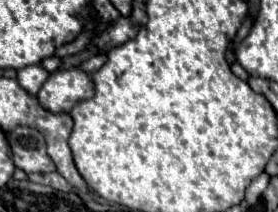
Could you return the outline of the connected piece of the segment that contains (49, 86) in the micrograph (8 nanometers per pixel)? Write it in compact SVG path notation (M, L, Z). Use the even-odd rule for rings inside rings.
M65 69L49 75L37 93L37 101L41 101L41 107L51 113L69 113L75 103L91 99L93 93L93 81L87 73Z

